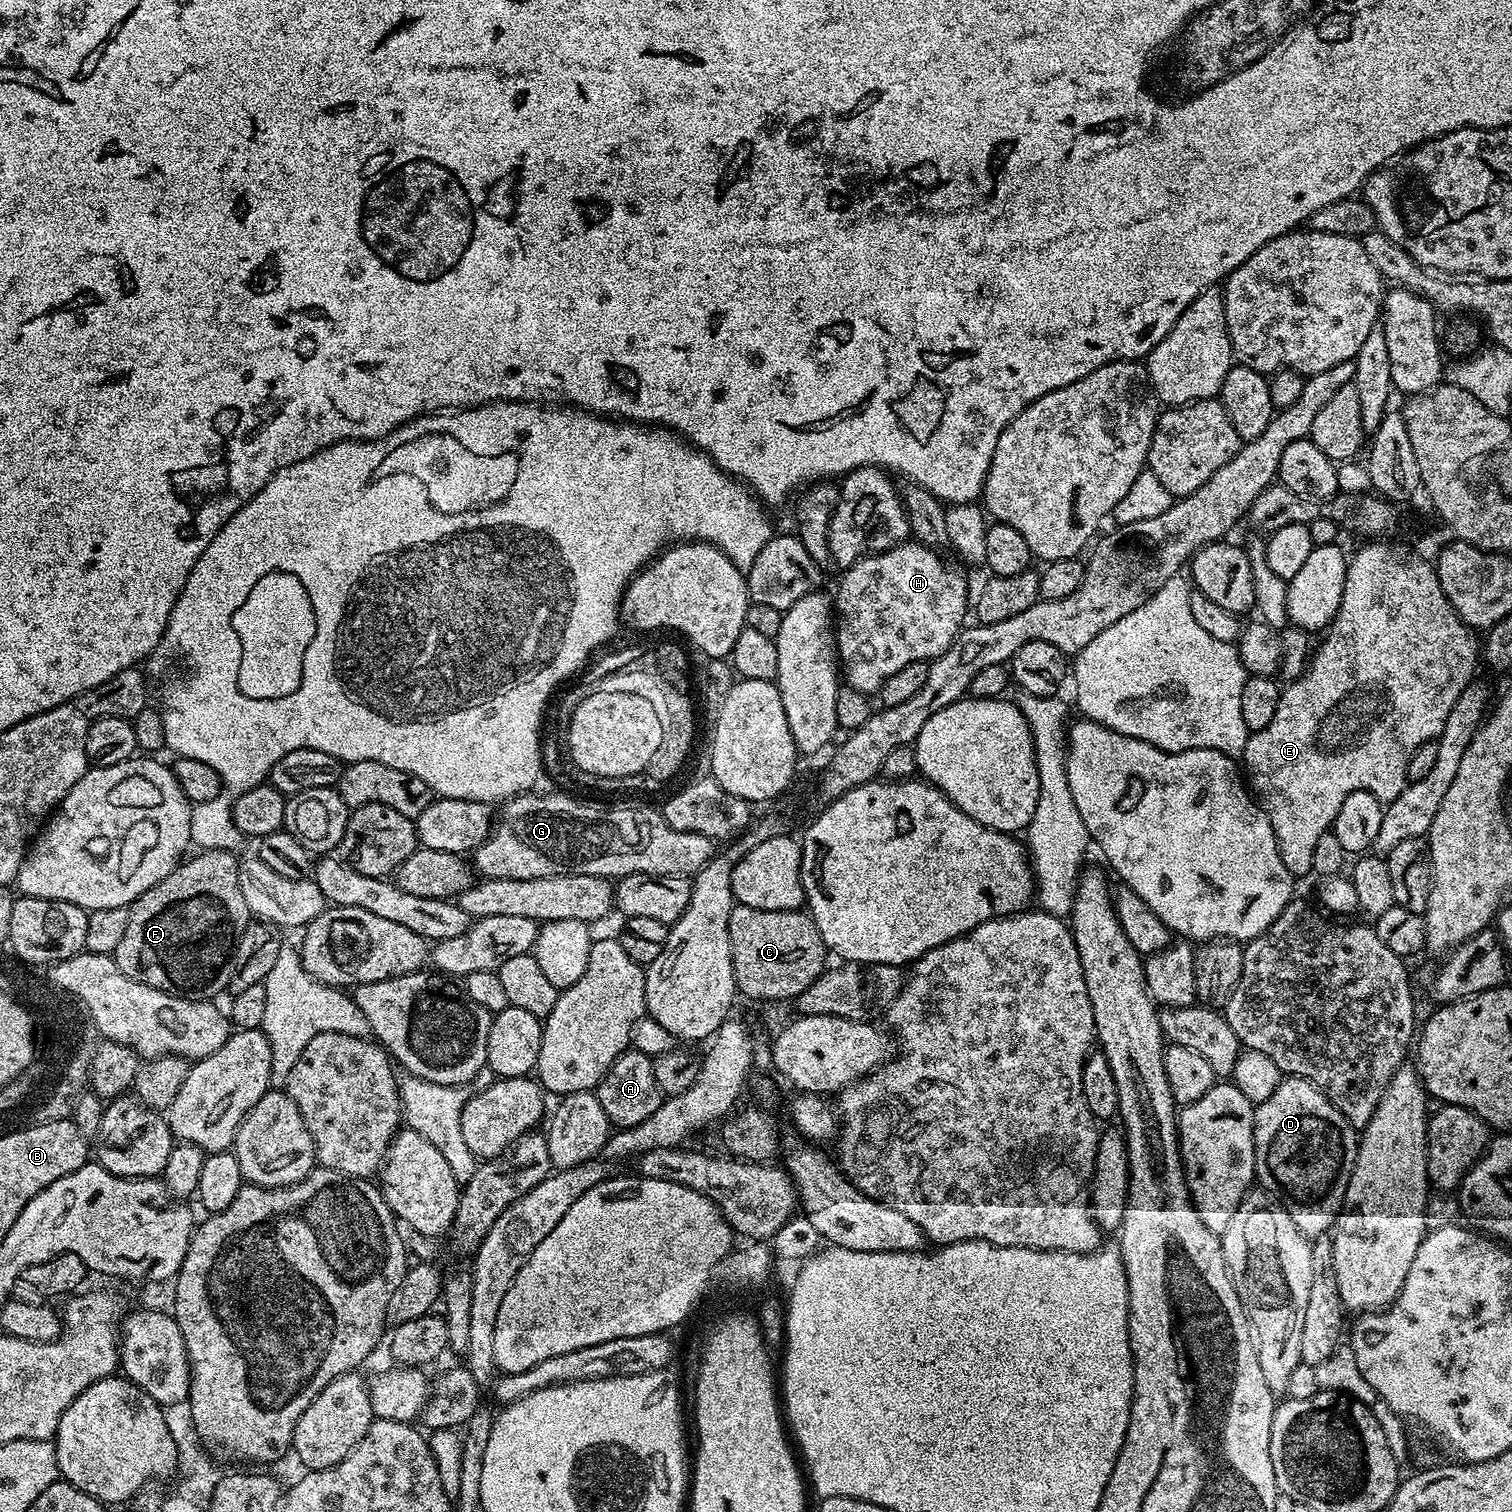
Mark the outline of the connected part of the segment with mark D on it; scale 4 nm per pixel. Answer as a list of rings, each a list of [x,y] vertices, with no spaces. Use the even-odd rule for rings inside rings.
[[[1289,1076],[1281,1079],[1278,1090],[1266,1098],[1266,1102],[1255,1105],[1252,1117],[1254,1118],[1254,1154],[1256,1155],[1256,1180],[1263,1191],[1269,1192],[1281,1206],[1294,1218],[1294,1226],[1302,1230],[1302,1234],[1309,1238],[1320,1238],[1325,1234],[1331,1233],[1335,1222],[1336,1215],[1344,1207],[1344,1195],[1346,1186],[1350,1182],[1350,1174],[1354,1170],[1356,1161],[1356,1149],[1358,1147],[1358,1132],[1350,1126],[1350,1122],[1332,1105],[1326,1097],[1317,1090],[1309,1080],[1299,1080],[1297,1076]]]

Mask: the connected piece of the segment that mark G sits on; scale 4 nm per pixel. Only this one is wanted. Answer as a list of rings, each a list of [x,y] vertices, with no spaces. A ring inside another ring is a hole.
[[[560,792],[536,795],[514,796],[501,807],[504,809],[495,817],[488,837],[474,853],[474,868],[481,877],[525,880],[554,874],[594,874],[605,878],[650,874],[692,878],[714,855],[710,838],[674,830],[664,821],[659,807],[620,804],[624,802],[599,804],[596,798],[575,800]]]

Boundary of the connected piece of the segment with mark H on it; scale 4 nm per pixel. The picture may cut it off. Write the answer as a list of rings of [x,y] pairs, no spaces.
[[[905,542],[896,544],[893,548],[886,549],[885,552],[872,552],[865,554],[860,559],[855,560],[848,568],[843,569],[840,585],[836,588],[834,595],[834,631],[836,633],[836,651],[838,653],[838,664],[842,669],[843,679],[854,690],[866,692],[869,694],[879,693],[882,682],[890,678],[890,674],[895,674],[897,670],[902,670],[902,666],[910,666],[910,662],[919,660],[933,661],[936,657],[941,656],[954,642],[954,638],[965,627],[964,615],[970,612],[970,592],[968,596],[968,580],[960,572],[955,572],[946,561],[940,557],[939,551],[933,550],[919,542]]]

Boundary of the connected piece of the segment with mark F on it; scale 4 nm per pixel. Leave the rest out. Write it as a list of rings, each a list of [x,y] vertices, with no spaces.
[[[224,846],[209,848],[212,848],[209,852],[189,855],[176,865],[173,872],[166,874],[162,882],[150,886],[150,890],[146,890],[146,894],[142,894],[128,908],[126,934],[123,935],[122,942],[118,942],[114,953],[122,975],[145,983],[155,990],[162,991],[162,986],[166,986],[166,992],[171,988],[184,988],[188,992],[194,992],[194,1000],[211,1001],[220,991],[223,993],[227,989],[230,975],[228,967],[240,943],[240,937],[249,926],[250,913],[246,898],[242,898],[242,890],[238,886],[238,856],[227,852],[224,849],[227,847]]]

